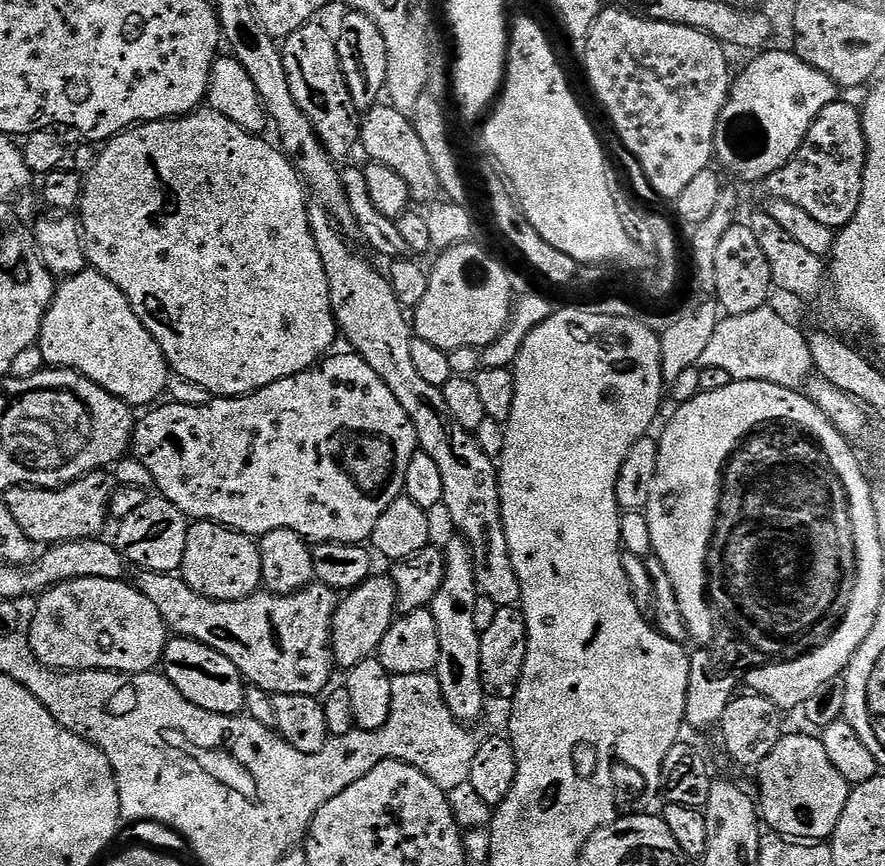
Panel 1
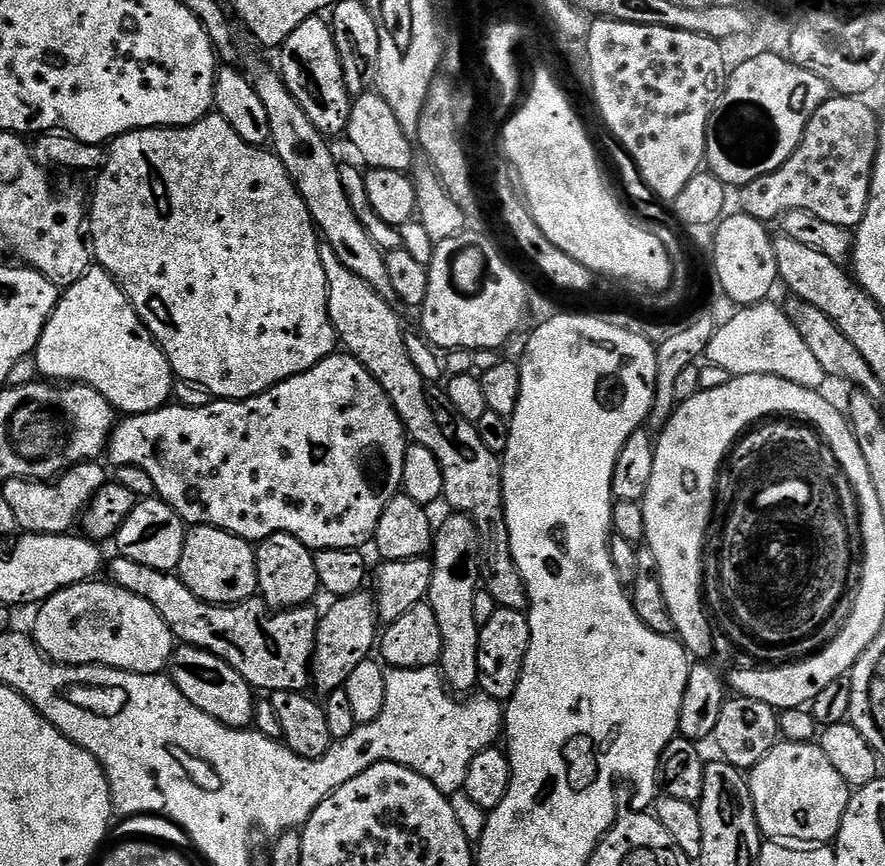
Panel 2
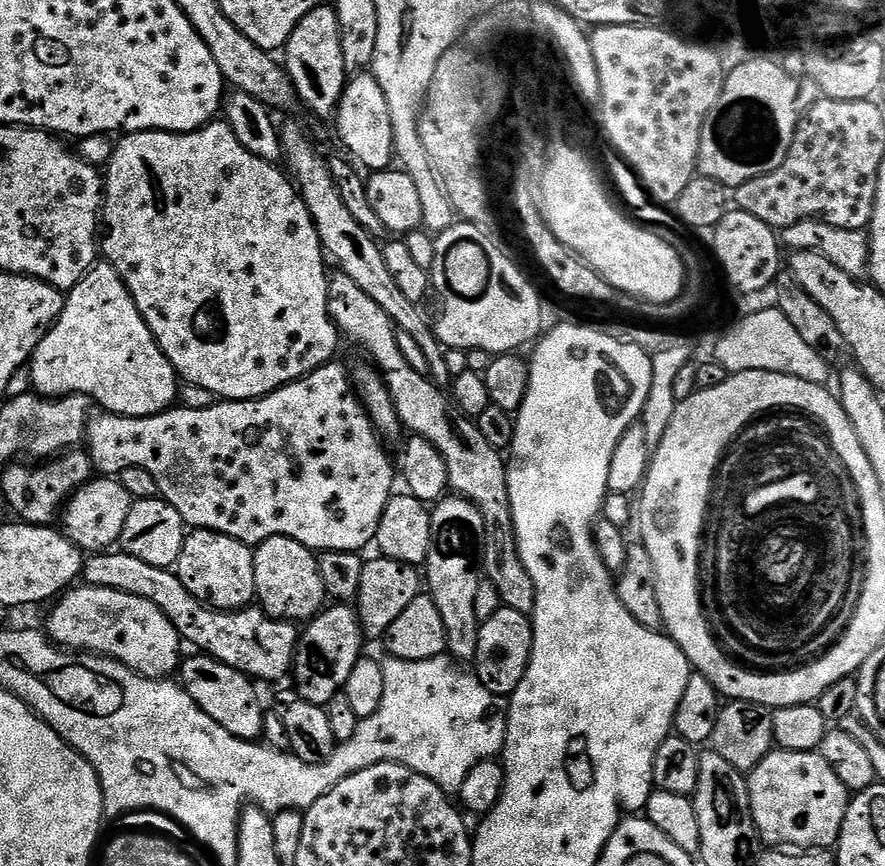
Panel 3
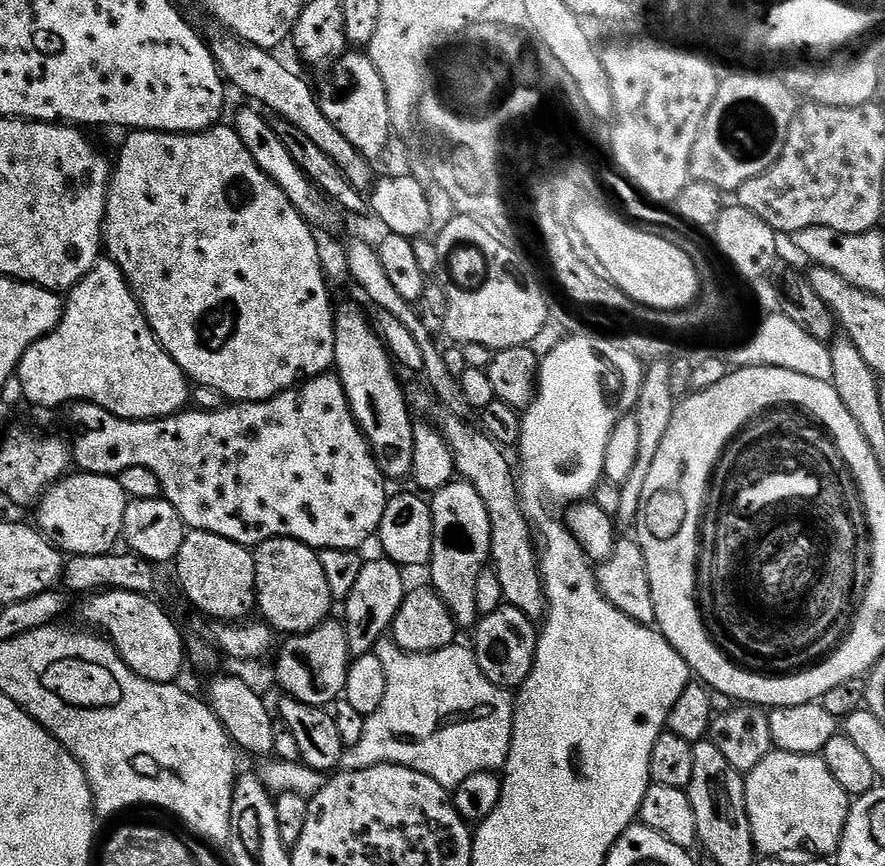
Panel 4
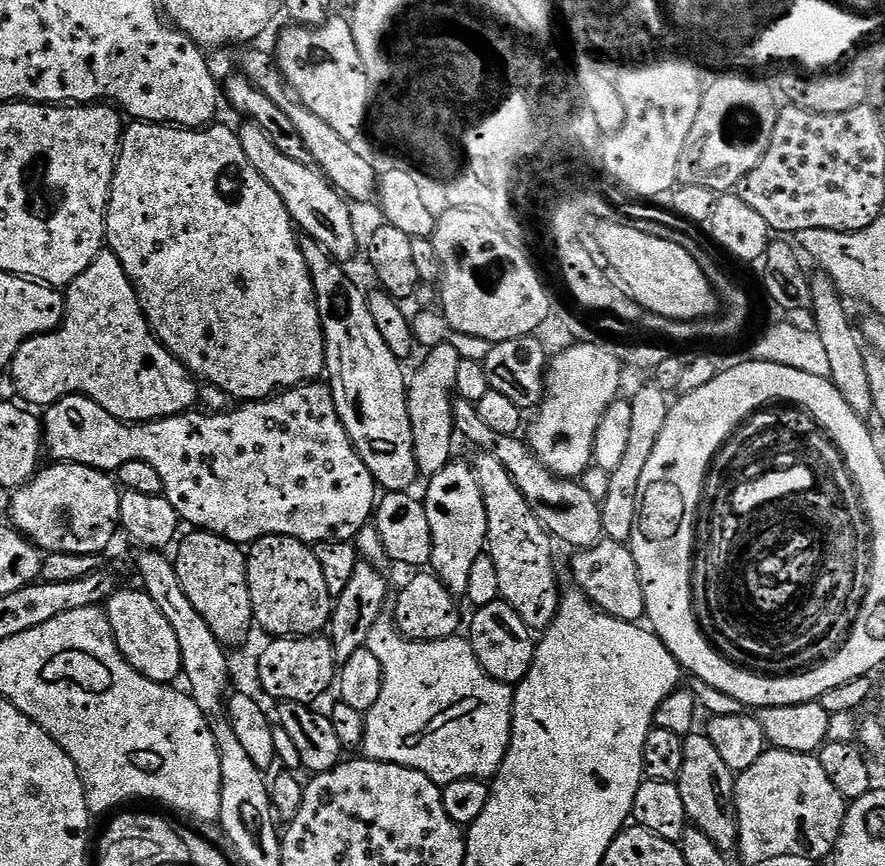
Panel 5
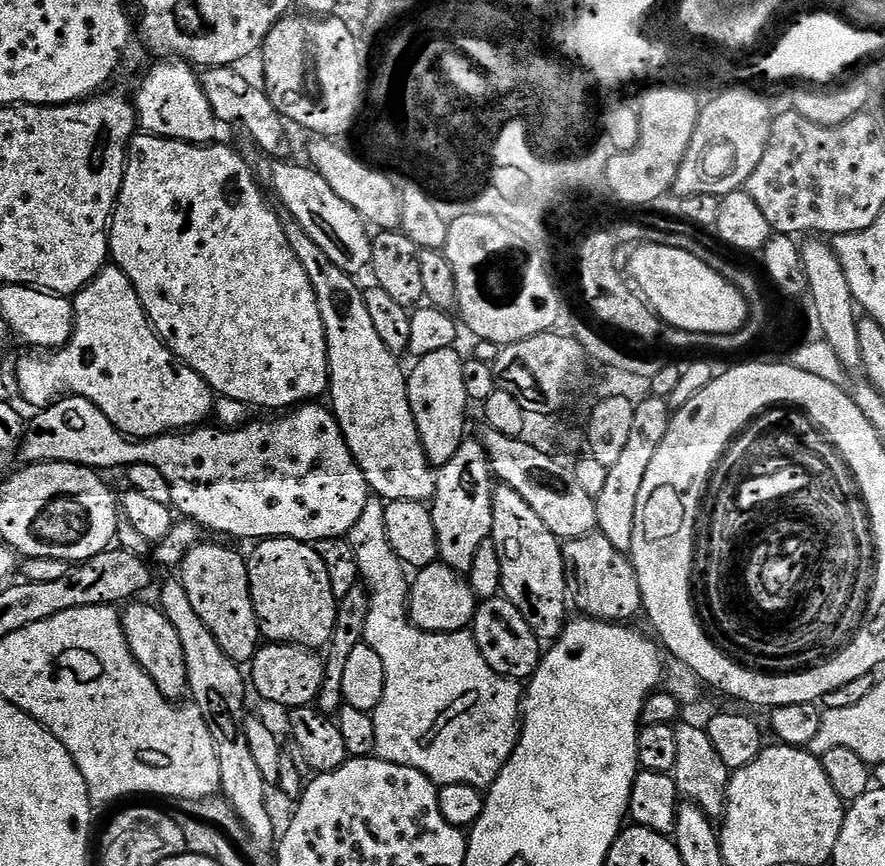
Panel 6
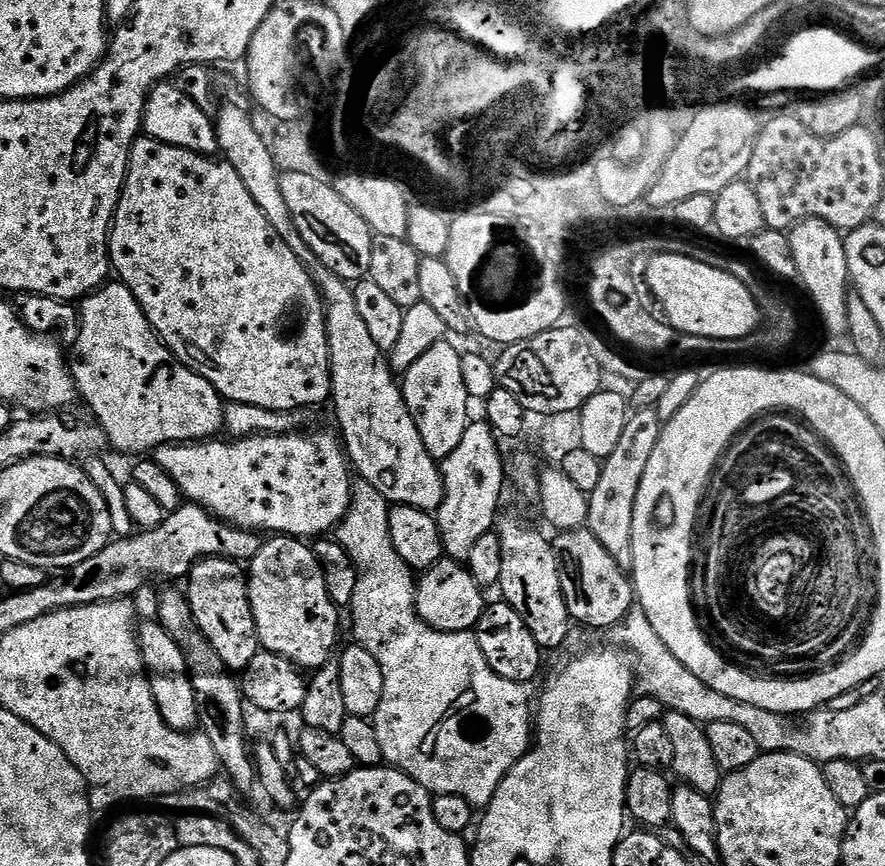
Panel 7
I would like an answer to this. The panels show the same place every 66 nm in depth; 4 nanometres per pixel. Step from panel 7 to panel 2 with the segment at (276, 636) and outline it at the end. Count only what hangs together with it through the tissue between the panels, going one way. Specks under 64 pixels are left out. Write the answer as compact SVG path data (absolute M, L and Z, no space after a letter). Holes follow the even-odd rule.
M274 534L267 536L266 539L259 541L255 545L256 550L256 587L258 589L259 599L263 600L269 608L273 610L287 610L289 608L302 608L313 603L316 592L321 591L318 582L318 570L314 567L316 561L313 549L307 548L298 538L290 534Z

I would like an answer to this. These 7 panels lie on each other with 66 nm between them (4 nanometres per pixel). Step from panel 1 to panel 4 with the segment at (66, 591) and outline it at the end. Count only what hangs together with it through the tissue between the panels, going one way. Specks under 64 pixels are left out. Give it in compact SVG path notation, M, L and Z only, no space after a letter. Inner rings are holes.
M104 590L89 595L85 600L88 601L80 608L81 618L112 641L116 653L124 659L126 666L130 666L130 670L159 684L171 684L181 679L179 676L184 664L186 668L185 637L180 637L175 622L155 604L152 596Z

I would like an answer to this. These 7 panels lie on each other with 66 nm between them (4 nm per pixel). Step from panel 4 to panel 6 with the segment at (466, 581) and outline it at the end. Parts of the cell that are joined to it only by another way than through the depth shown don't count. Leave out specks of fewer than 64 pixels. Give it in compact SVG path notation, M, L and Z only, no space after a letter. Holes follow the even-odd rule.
M465 439L463 446L450 458L450 462L439 465L436 472L436 495L430 501L434 518L434 534L438 534L439 559L449 564L458 573L466 574L474 562L474 554L478 554L478 546L486 542L492 535L492 489L494 477L492 467L488 465L488 455L479 439Z

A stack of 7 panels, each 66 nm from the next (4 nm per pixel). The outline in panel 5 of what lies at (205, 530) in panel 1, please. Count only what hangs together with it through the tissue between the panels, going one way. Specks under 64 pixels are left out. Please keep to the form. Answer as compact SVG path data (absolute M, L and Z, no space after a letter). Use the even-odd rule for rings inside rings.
M192 530L189 533L184 541L179 541L180 553L174 556L178 582L182 582L182 590L186 590L186 598L190 598L194 610L202 614L202 622L214 630L214 638L225 649L235 650L246 642L254 625L245 549L213 532Z

